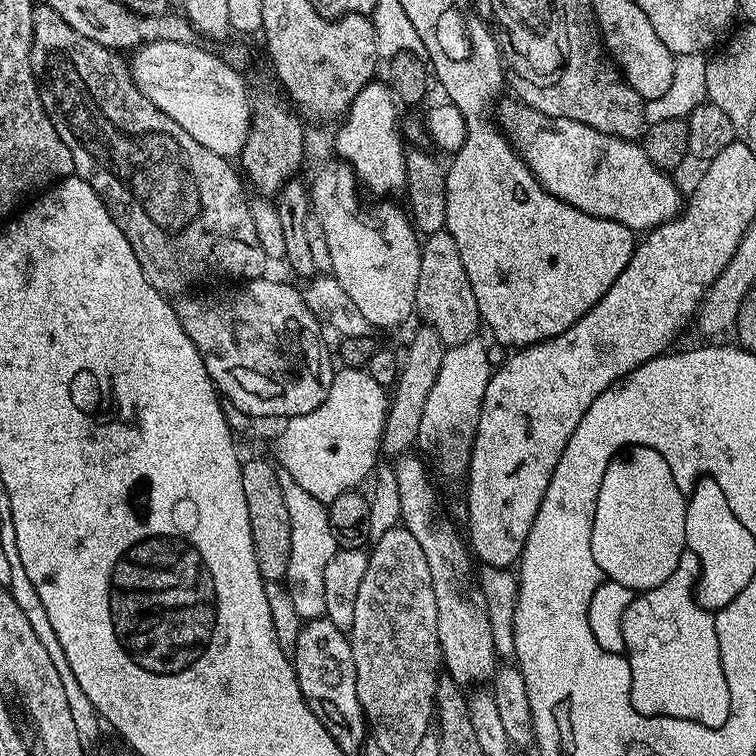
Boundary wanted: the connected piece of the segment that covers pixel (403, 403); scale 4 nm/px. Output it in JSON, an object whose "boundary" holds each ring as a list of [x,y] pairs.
{"boundary":[[[420,326],[408,344],[408,353],[402,356],[402,367],[399,369],[399,379],[394,385],[388,405],[388,418],[384,427],[383,451],[388,455],[400,456],[407,453],[421,435],[422,410],[426,407],[426,400],[430,398],[430,390],[438,379],[438,372],[442,370],[442,360],[446,351],[444,339],[435,329]]]}

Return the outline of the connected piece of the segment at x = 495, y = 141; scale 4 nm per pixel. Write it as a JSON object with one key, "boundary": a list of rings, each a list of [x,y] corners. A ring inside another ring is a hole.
{"boundary":[[[460,102],[457,108],[465,118],[468,137],[464,147],[451,157],[452,165],[449,163],[446,168],[444,226],[458,242],[458,254],[462,254],[462,266],[466,266],[466,278],[470,278],[481,321],[508,350],[529,348],[570,330],[578,318],[585,316],[614,286],[618,274],[626,270],[638,240],[625,225],[592,217],[547,192],[500,131],[492,103],[478,102],[476,106]],[[468,152],[480,153],[468,160]]]}

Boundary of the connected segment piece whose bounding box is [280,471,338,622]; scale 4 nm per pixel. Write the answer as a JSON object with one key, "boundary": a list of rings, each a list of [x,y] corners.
{"boundary":[[[280,472],[280,485],[292,523],[290,566],[286,577],[288,593],[294,598],[294,610],[301,621],[319,620],[326,610],[326,562],[330,562],[338,551],[336,535],[332,533],[325,501],[302,490],[302,486],[298,486],[288,472]]]}

